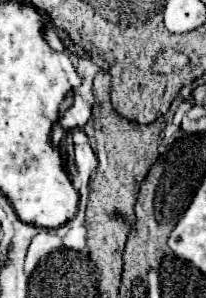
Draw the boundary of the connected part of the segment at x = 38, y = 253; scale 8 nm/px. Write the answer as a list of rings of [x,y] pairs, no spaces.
[[[41,230],[30,243],[28,247],[28,253],[26,253],[26,265],[24,265],[24,271],[26,275],[30,275],[34,271],[34,267],[38,265],[38,261],[48,255],[50,251],[54,249],[60,249],[62,247],[62,241],[60,237],[56,237],[54,230]]]

